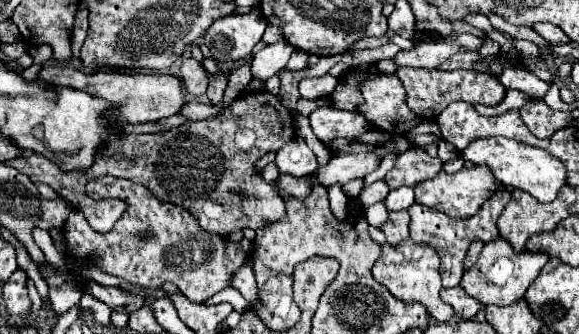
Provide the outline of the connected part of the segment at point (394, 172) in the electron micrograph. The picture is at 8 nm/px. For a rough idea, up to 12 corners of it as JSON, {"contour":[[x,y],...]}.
{"contour":[[419,147],[397,157],[385,181],[391,189],[433,179],[443,161]]}

